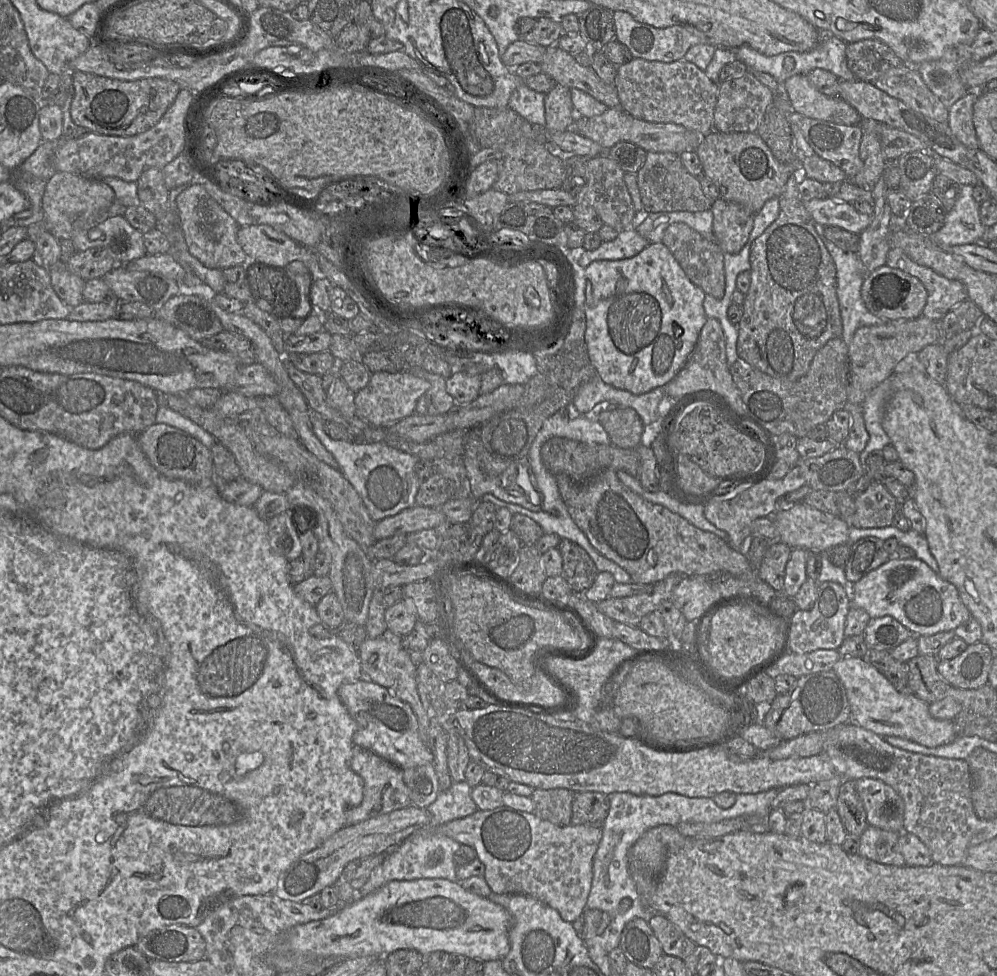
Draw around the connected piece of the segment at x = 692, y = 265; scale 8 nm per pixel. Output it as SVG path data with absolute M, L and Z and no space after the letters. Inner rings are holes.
M673 223L665 230L661 241L673 254L690 281L705 294L721 299L725 293L724 253L715 241L710 241L687 224Z

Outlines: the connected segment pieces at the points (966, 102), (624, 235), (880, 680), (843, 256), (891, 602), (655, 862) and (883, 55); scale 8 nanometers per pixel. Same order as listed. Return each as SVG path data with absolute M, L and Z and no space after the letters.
M979 91L968 93L948 108L948 124L955 137L966 147L979 149L980 143L973 124L973 105Z
M630 224L626 229L612 241L602 242L595 250L585 250L581 255L579 264L586 268L596 260L621 260L636 256L649 245L647 239L643 238Z
M841 657L832 671L846 690L851 720L882 737L897 736L928 748L949 744L957 737L952 720L938 720L929 713L929 704L912 693L901 693L874 666L863 658Z
M817 226L825 247L836 267L837 298L843 323L842 339L849 345L855 332L864 326L881 325L890 319L880 319L866 307L861 287L867 271L857 253L845 252L823 235L824 226Z
M891 557L855 582L853 587L853 606L865 610L870 618L892 616L908 628L917 640L919 636L954 631L972 617L961 601L956 587L916 557Z
M659 825L647 830L629 849L628 870L644 908L651 910L651 899L664 872L668 854L671 850L679 850L684 844L685 837L675 826Z
M878 39L848 43L846 61L856 80L871 83L889 69L903 64L894 51Z

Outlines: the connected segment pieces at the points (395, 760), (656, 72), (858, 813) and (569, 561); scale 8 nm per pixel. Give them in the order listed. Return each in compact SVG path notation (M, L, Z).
M367 678L342 684L338 696L357 724L353 735L355 746L372 751L402 770L433 763L434 756L420 738L418 719L408 703Z
M633 58L617 67L615 88L622 110L653 123L674 123L707 135L713 129L718 85L704 71L684 59L665 63Z
M843 780L837 800L836 811L848 834L860 837L869 826L863 803L855 789L855 781Z
M561 539L557 547L563 558L563 574L574 593L589 589L599 573L588 553L578 544Z

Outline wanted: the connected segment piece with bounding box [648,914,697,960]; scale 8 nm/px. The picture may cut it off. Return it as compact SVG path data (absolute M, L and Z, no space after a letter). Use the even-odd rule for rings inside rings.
M652 914L648 924L660 942L663 954L685 960L695 950L697 945L664 916Z

